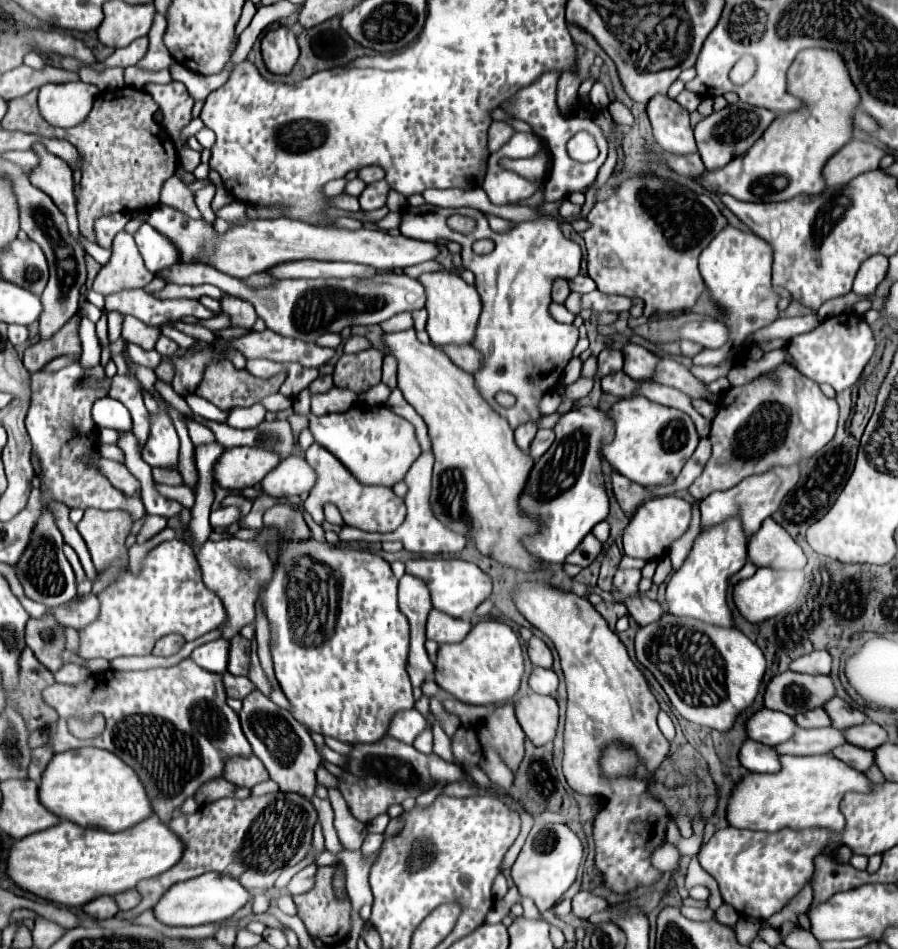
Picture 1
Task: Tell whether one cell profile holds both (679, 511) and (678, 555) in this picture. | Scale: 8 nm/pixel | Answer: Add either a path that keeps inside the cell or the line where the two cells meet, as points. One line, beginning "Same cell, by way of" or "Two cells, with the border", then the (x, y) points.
Two cells, with the border (668, 554), (673, 542), (682, 538), (689, 529), (692, 520), (691, 500)

